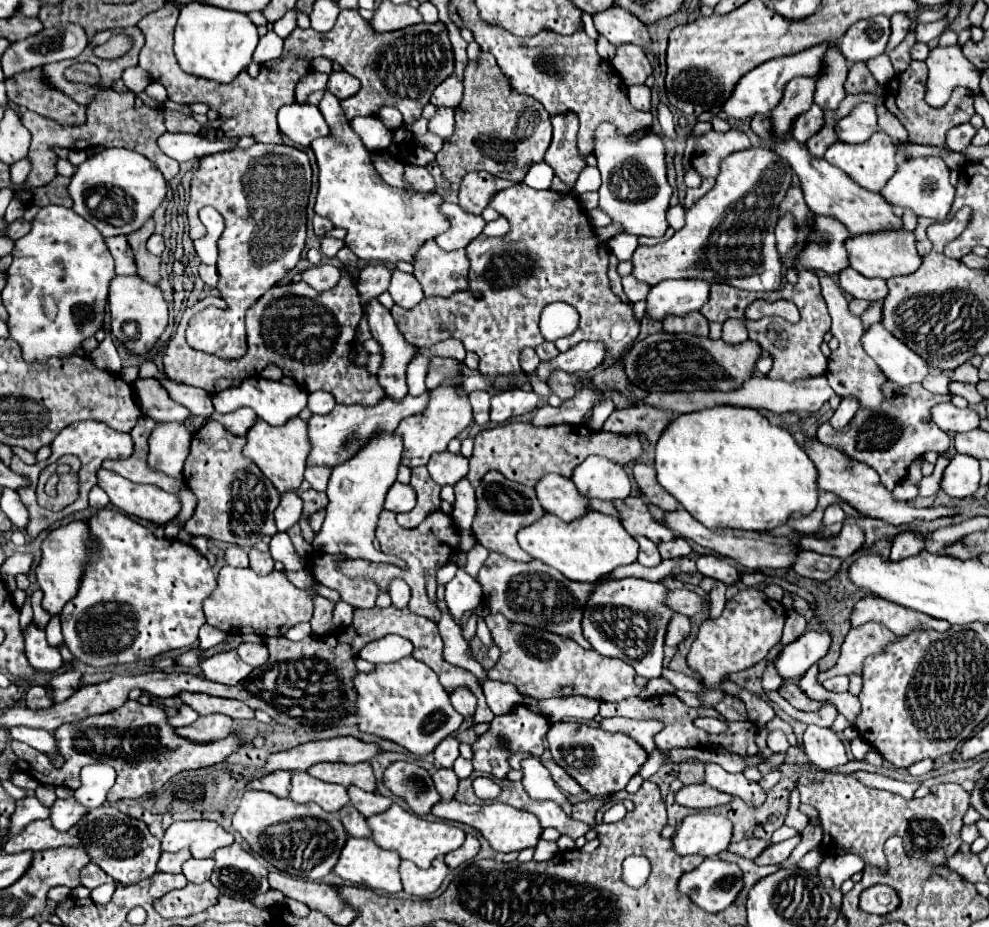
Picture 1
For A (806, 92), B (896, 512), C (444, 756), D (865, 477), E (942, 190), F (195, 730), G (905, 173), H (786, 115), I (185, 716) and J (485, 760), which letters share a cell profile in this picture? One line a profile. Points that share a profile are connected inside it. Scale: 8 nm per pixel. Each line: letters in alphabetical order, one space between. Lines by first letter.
A H
B D
C
E G
F
I
J

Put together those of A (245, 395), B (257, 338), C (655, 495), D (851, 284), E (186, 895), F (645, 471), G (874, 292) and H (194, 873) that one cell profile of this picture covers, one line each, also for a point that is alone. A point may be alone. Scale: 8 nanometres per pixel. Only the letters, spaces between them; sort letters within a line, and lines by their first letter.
A
B
C F
D G
E
H

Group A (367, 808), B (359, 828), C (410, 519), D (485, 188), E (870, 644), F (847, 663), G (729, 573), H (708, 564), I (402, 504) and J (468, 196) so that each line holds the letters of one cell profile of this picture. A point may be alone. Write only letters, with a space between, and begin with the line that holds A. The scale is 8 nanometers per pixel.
A
B
C
D J
E F
G H
I

